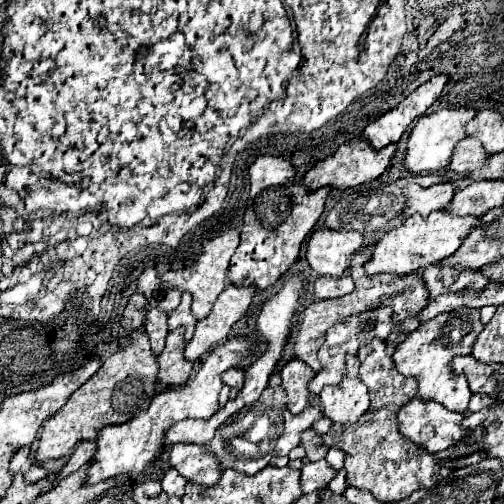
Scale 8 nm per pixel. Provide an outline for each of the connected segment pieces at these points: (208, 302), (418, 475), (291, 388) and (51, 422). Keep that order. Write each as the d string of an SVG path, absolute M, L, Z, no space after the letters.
M232 229L224 235L218 235L218 237L210 237L206 239L206 243L202 243L202 251L198 255L198 259L194 261L194 265L182 269L182 271L166 271L162 275L164 281L172 283L174 287L178 287L180 291L190 291L192 297L194 297L194 303L192 303L192 313L196 319L204 319L216 297L222 293L222 289L226 287L226 273L228 273L228 265L230 265L230 257L234 255L236 247L240 243L240 229Z
M372 339L372 343L360 347L358 357L362 363L360 379L370 391L370 409L354 425L332 425L332 429L322 435L322 441L328 447L334 445L346 451L348 485L370 491L382 503L398 503L418 489L432 487L454 467L444 465L432 453L400 435L396 411L416 397L416 379L396 371L392 357L386 355L386 343L382 339Z
M290 359L282 367L282 387L288 395L288 409L292 413L300 413L304 407L310 405L310 393L308 393L308 381L316 373L300 359Z
M144 329L132 333L132 343L110 355L100 371L80 385L76 393L70 395L68 403L54 413L42 427L40 443L36 451L36 461L46 463L70 455L80 441L94 441L98 431L106 425L120 425L132 419L138 411L144 411L152 397L158 393L158 361L150 349L150 339Z

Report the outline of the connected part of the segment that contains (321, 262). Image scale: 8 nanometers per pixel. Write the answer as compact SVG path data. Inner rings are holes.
M318 229L310 235L306 247L306 261L318 275L342 277L348 269L352 255L362 247L358 231L332 231Z

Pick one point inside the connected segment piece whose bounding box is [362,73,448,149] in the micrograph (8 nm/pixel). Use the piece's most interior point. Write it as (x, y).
(389, 128)

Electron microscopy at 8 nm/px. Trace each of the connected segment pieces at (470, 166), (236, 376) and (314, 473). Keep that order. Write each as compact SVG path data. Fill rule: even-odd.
M468 137L458 143L458 147L454 151L454 159L450 163L450 169L456 171L458 175L466 175L470 171L484 167L486 161L488 161L488 153L484 151L482 143L478 139Z
M230 369L222 377L224 377L224 383L230 385L230 387L242 389L242 385L244 385L244 369Z
M326 459L308 463L302 467L302 479L300 479L302 491L312 493L312 491L326 489L334 477L336 477L336 469L332 469L332 465Z

